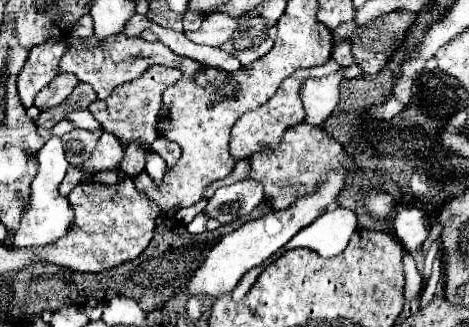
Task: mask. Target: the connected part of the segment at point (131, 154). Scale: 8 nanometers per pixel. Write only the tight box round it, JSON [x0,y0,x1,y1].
[120,144,152,176]

